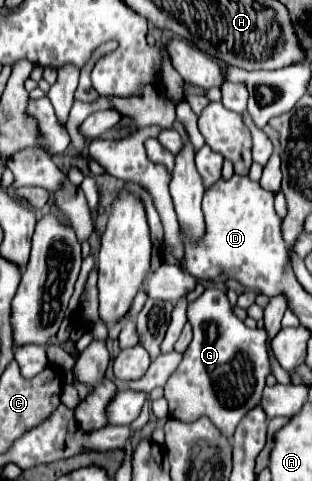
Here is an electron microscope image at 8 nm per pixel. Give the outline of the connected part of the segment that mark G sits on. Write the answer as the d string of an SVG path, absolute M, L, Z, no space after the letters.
M207 288L187 308L193 340L183 352L183 360L165 384L169 414L183 422L207 416L223 436L233 436L239 420L259 404L269 374L265 338L267 332L247 328L235 314L223 290Z

